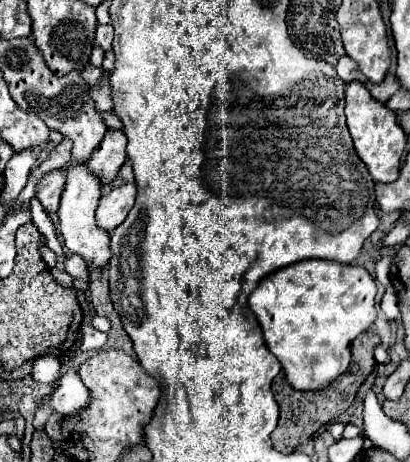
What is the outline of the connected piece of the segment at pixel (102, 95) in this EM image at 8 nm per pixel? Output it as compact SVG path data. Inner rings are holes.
M101 79L93 89L91 89L91 97L93 97L93 103L97 107L99 113L105 113L105 111L113 111L113 99L109 95L109 79Z

